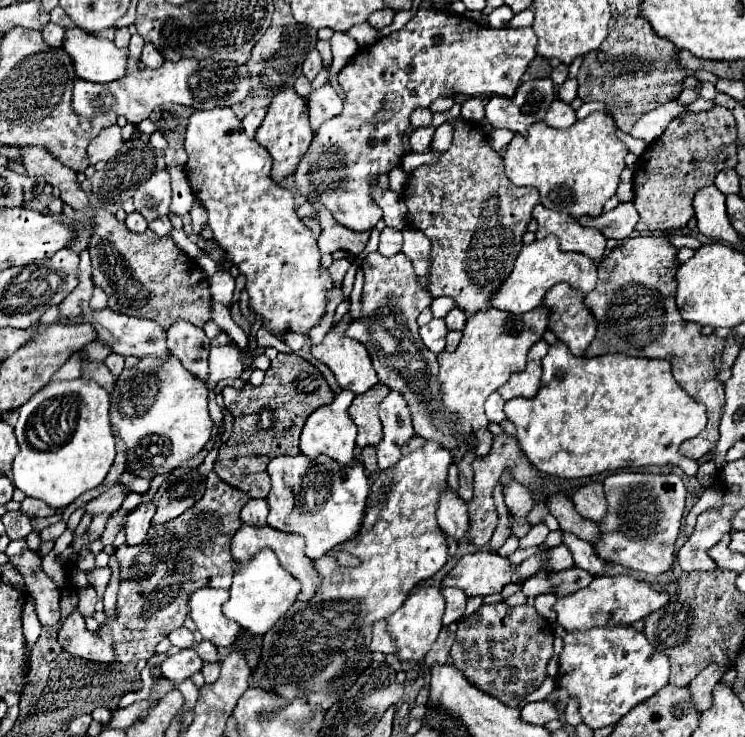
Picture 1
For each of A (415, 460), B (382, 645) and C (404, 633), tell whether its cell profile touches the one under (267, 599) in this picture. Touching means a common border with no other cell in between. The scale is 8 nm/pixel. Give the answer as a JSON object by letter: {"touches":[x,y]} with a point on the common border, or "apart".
{"A":{"touches":[279,618]},"B":"apart","C":"apart"}

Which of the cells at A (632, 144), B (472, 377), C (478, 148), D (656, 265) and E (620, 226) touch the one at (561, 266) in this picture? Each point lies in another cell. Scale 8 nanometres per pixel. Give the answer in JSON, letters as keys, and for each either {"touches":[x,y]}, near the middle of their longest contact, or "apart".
{"A":"apart","B":{"touches":[514,313]},"C":{"touches":[505,278]},"D":{"touches":[596,279]},"E":"apart"}

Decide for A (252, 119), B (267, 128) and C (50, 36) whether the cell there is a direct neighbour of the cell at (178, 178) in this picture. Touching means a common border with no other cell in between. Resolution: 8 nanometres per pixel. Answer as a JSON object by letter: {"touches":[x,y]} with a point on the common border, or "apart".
{"A":"apart","B":"apart","C":"apart"}

